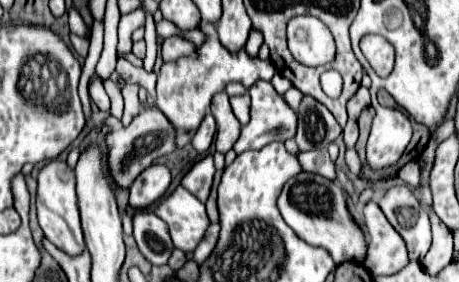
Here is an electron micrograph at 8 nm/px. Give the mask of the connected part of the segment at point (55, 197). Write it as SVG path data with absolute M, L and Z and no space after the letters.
M52 159L38 171L38 193L36 193L36 207L38 207L38 221L48 241L52 241L64 253L82 253L84 249L84 235L80 227L78 215L78 199L76 199L76 181L74 169L68 167L66 161Z

